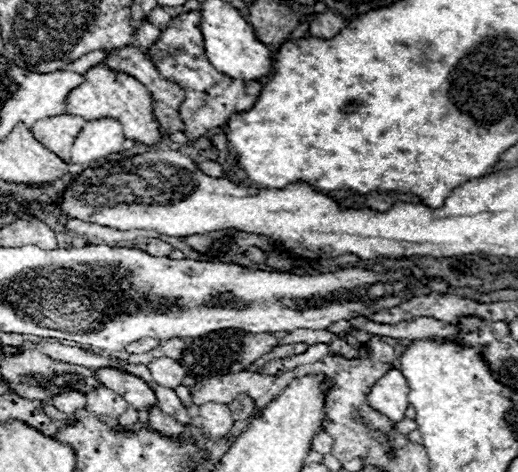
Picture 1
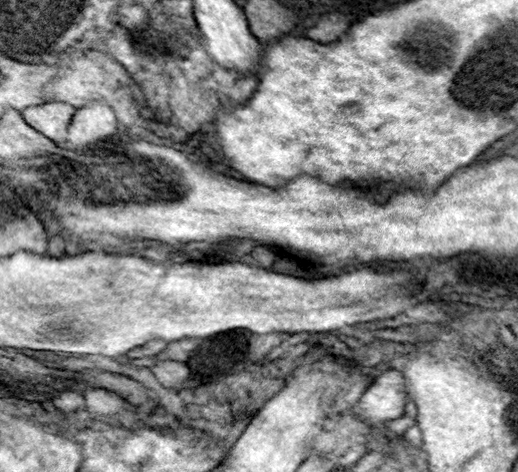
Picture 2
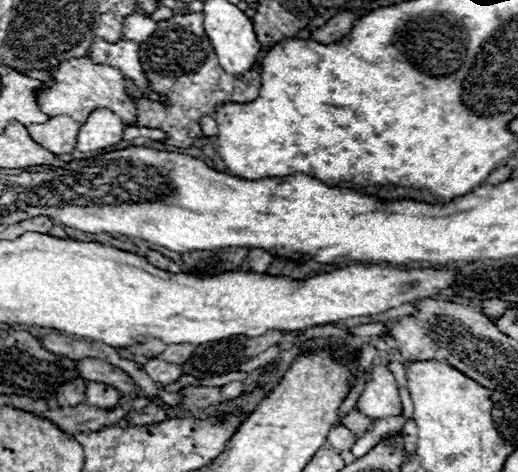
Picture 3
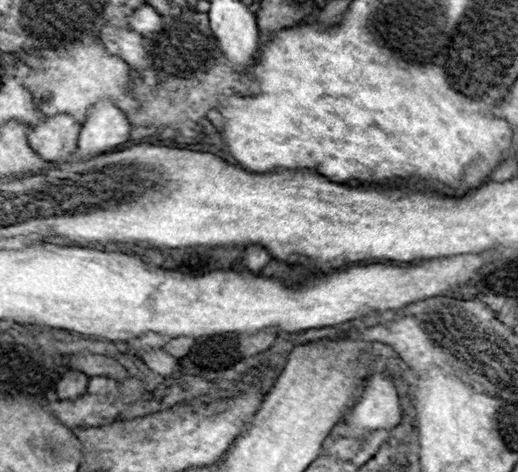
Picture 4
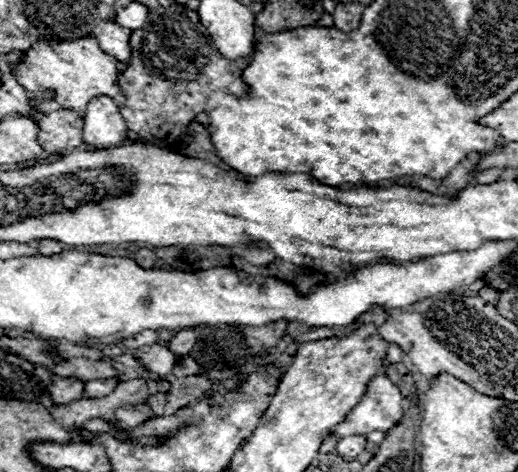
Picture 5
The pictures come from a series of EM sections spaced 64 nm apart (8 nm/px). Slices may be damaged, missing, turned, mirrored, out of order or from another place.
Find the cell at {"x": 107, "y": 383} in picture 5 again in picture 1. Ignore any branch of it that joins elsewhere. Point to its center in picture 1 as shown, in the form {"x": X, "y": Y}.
{"x": 103, "y": 402}

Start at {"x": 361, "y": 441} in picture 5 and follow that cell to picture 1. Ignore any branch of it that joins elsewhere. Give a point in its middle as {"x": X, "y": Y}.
{"x": 323, "y": 443}

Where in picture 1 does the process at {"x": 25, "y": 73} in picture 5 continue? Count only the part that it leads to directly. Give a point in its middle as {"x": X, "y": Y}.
{"x": 105, "y": 94}

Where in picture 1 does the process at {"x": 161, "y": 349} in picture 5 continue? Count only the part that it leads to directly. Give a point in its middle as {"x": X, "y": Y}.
{"x": 169, "y": 373}

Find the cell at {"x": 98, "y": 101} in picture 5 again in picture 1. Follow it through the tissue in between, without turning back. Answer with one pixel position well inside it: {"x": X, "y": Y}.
{"x": 100, "y": 138}

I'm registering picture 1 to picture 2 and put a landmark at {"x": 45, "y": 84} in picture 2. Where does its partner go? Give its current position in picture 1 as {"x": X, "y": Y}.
{"x": 57, "y": 94}

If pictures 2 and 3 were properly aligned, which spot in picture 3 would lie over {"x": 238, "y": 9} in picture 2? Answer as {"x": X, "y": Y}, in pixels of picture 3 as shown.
{"x": 245, "y": 20}

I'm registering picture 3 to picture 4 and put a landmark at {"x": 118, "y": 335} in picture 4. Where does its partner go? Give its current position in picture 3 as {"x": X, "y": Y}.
{"x": 115, "y": 338}

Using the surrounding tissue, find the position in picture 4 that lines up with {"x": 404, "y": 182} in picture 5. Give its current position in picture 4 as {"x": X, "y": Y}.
{"x": 415, "y": 180}

